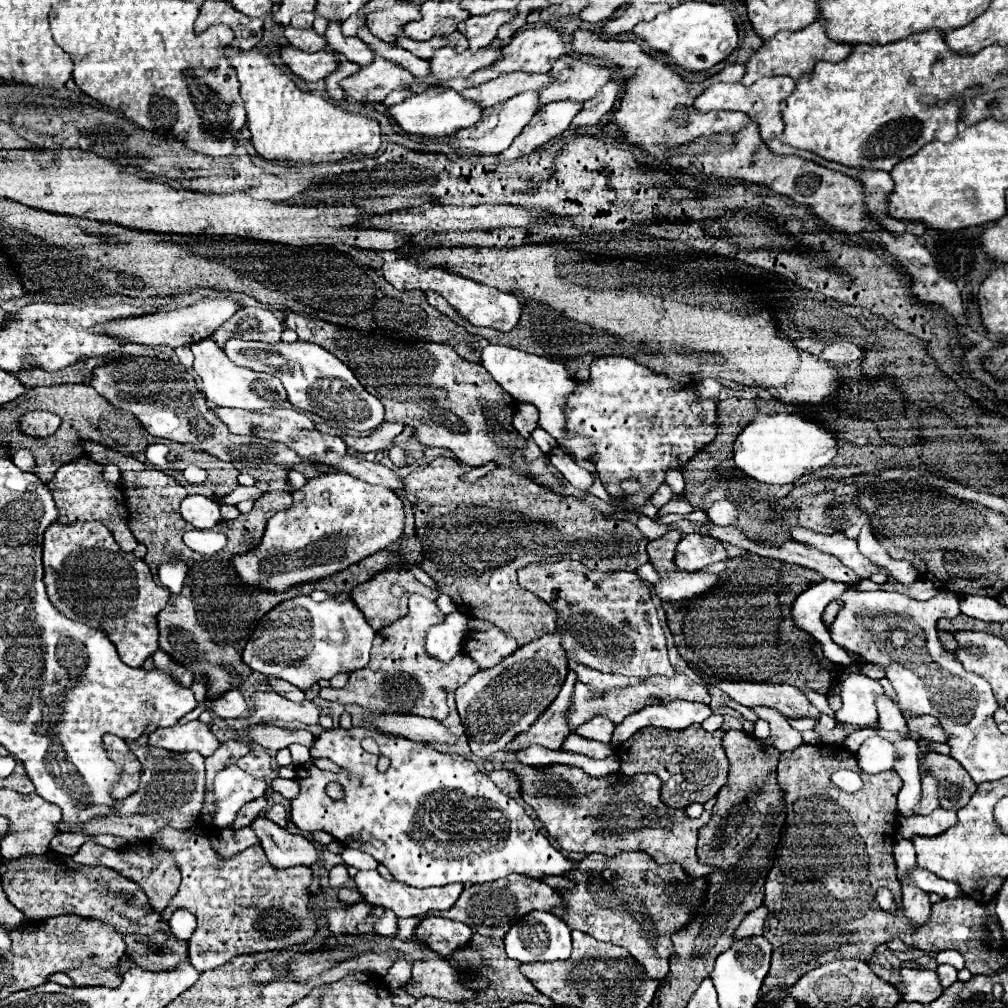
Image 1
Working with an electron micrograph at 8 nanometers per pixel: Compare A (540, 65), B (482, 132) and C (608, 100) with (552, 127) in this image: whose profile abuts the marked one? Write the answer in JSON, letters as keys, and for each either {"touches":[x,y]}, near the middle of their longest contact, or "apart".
{"A":"apart","B":{"touches":[521,130]},"C":{"touches":[576,114]}}

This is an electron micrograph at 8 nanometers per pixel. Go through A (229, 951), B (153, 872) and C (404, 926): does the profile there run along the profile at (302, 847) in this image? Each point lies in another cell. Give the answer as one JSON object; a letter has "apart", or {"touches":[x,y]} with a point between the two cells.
{"A":{"touches":[280,869]},"B":"apart","C":"apart"}

